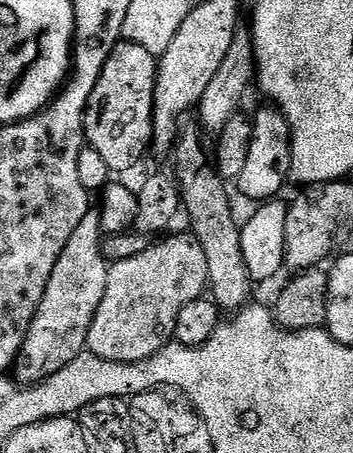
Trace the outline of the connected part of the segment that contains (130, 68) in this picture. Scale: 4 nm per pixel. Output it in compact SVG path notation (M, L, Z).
M123 40L108 55L108 63L104 63L104 71L100 71L100 79L96 79L96 87L92 91L92 99L88 99L88 107L84 115L86 128L86 145L97 151L108 163L111 174L126 173L134 169L142 161L146 148L151 148L154 139L154 88L158 78L158 62L152 54L144 51L136 43Z

